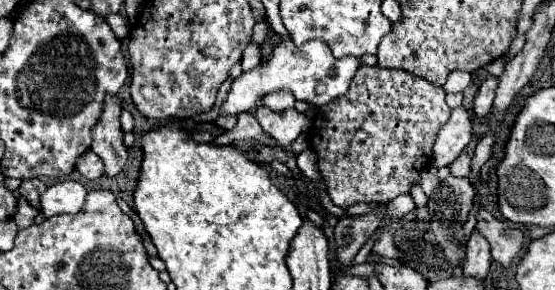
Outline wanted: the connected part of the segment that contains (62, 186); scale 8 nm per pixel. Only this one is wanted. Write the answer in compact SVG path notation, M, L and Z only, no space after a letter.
M60 181L44 191L40 197L40 213L54 217L62 213L78 213L84 205L86 189L78 181Z

